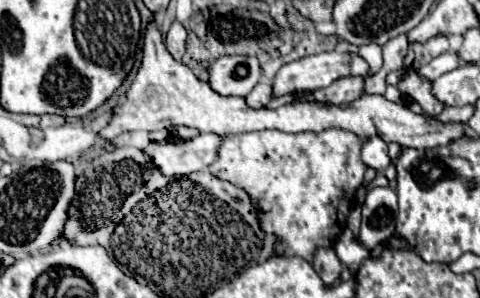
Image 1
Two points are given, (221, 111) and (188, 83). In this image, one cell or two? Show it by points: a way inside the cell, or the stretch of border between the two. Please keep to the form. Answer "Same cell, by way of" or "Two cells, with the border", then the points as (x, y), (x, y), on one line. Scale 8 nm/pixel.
Same cell, by way of (202, 96)

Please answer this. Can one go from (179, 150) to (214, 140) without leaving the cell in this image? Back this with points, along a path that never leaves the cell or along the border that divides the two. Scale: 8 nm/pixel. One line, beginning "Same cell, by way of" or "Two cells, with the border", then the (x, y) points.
Same cell, by way of (197, 147)

